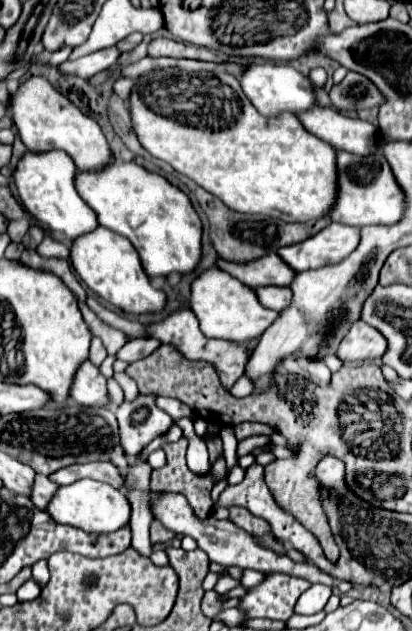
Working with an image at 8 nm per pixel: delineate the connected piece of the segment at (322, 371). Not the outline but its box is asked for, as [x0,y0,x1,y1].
[308,362,332,384]

